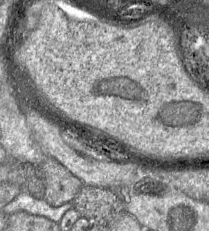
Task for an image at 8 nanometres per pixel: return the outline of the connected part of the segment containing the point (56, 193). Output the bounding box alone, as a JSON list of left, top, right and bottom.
[39,157,83,207]

